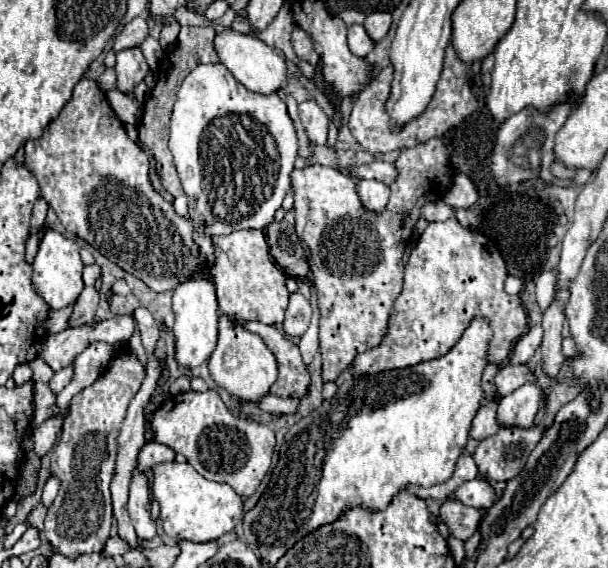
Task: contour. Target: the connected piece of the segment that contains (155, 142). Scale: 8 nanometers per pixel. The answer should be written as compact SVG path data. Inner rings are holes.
M196 25L196 27L182 27L180 29L176 49L170 55L166 55L164 61L160 63L158 71L162 71L162 73L158 75L158 83L156 83L150 99L144 105L144 117L142 117L142 123L138 127L140 141L154 155L156 173L162 181L162 187L174 197L182 195L182 189L180 189L180 183L178 183L178 173L176 173L176 167L174 167L174 161L172 161L172 153L168 149L168 127L170 127L172 105L176 101L176 91L182 85L182 79L196 67L196 63L218 63L218 55L216 55L214 43L212 43L214 35L216 35L216 31L214 31L212 25L202 25L202 27Z

